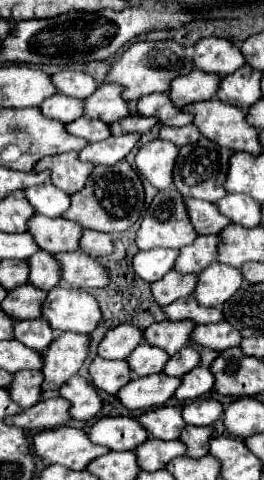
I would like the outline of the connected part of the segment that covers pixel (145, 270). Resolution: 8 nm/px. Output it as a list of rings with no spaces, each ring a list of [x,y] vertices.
[[[177,249],[139,251],[133,257],[133,267],[141,279],[153,283],[153,281],[159,281],[167,271],[171,271],[175,267],[177,257],[179,257]]]

